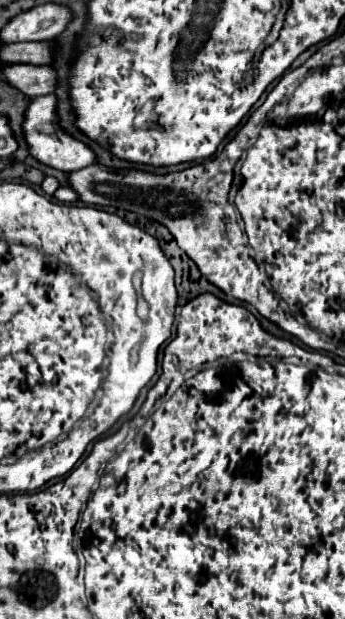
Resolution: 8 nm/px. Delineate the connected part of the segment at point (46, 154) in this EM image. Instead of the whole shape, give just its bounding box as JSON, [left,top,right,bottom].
[23,96,95,172]

